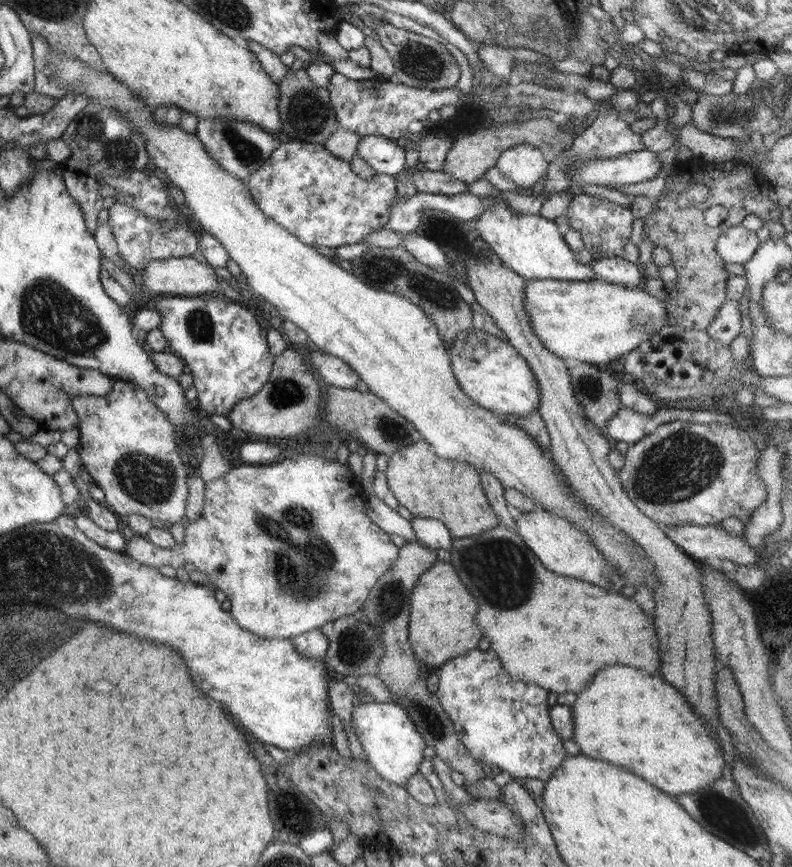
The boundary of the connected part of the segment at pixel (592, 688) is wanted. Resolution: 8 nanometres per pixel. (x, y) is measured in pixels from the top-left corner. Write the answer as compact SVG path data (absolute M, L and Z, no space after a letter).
M606 666L594 674L570 707L574 727L571 739L580 747L580 754L622 766L666 794L694 793L724 776L725 758L715 734L712 736L713 732L710 732L708 736L708 728L702 726L686 698L658 676L640 674L640 670L630 666Z

